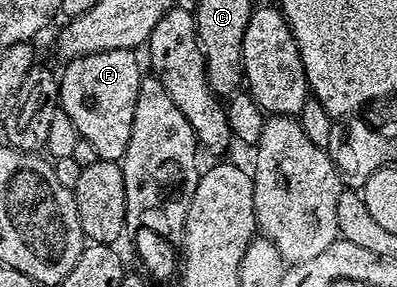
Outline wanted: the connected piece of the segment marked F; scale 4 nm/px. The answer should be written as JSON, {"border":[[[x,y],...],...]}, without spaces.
{"border":[[[127,47],[96,51],[68,60],[64,64],[65,72],[60,72],[60,110],[75,121],[75,129],[79,129],[83,139],[95,145],[95,153],[99,153],[101,159],[120,161],[127,153],[135,101],[139,97],[139,85],[143,78],[143,70],[137,64],[137,54],[136,50]]]}

